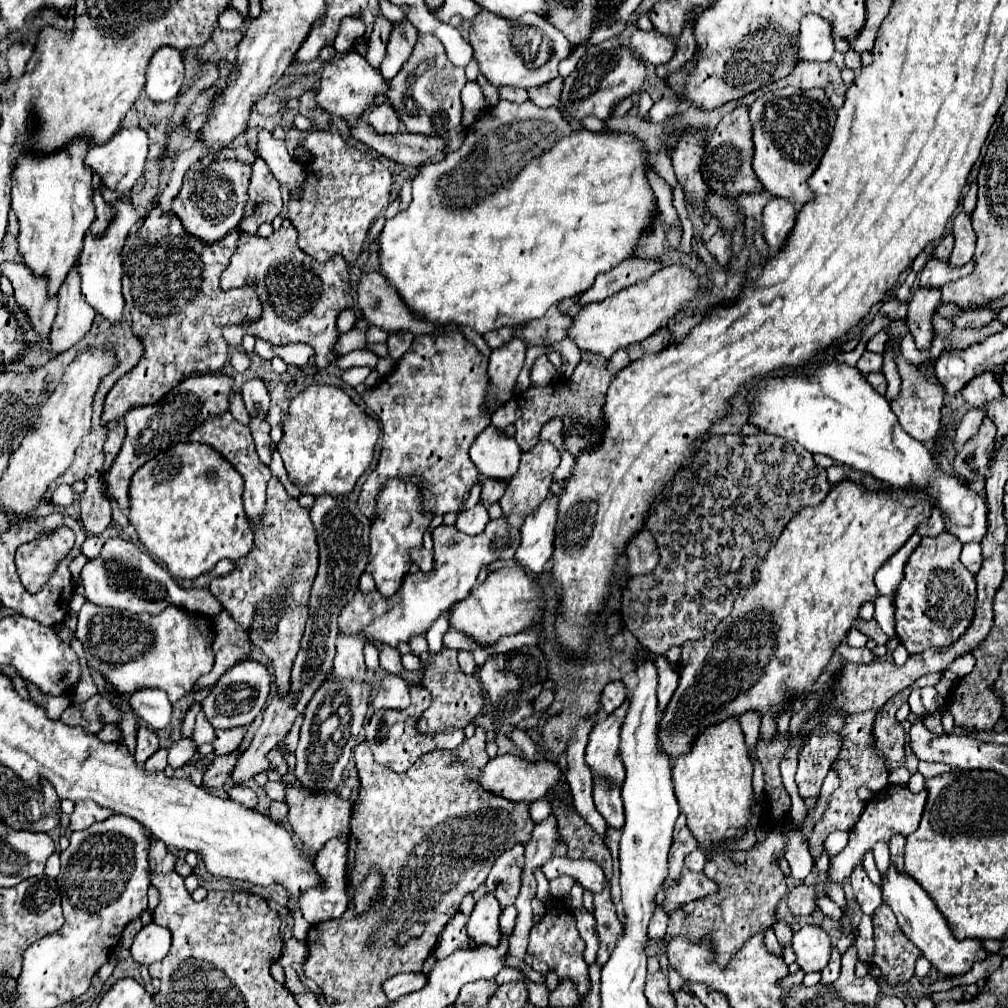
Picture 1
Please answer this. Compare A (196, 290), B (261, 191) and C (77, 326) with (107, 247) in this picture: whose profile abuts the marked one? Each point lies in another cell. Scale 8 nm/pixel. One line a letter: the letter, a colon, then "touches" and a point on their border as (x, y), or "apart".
A: touches (122, 268)
B: apart
C: touches (80, 290)

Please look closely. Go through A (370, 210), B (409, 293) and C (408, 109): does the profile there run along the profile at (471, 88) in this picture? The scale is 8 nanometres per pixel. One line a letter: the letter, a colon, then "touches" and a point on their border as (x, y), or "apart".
A: apart
B: touches (477, 118)
C: touches (462, 103)

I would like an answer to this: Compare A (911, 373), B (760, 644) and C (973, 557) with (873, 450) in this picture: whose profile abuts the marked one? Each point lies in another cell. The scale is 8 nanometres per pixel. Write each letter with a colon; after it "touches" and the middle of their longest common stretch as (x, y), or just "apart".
A: touches (906, 431)
B: touches (914, 491)
C: touches (972, 542)

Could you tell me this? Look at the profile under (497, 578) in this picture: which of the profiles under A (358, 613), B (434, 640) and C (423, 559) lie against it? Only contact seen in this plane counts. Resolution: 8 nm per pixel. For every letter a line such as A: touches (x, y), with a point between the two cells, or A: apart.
A: touches (464, 599)
B: touches (447, 619)
C: apart

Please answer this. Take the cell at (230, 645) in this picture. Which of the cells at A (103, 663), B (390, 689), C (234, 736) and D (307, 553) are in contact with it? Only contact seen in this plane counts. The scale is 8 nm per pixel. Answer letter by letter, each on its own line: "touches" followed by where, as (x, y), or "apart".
A: touches (212, 652)
B: apart
C: apart
D: touches (239, 625)

